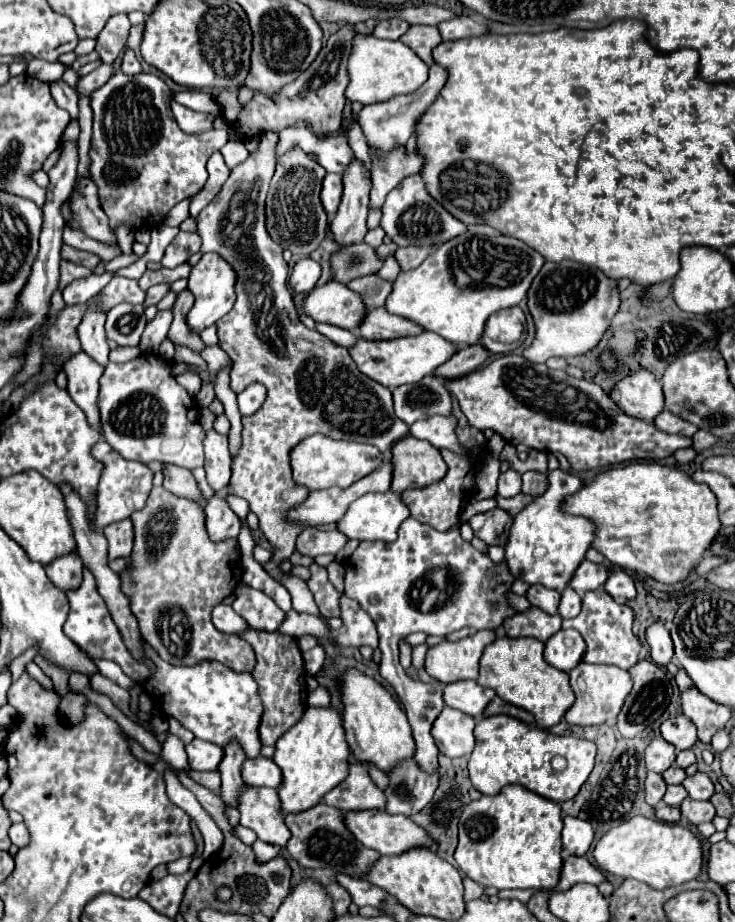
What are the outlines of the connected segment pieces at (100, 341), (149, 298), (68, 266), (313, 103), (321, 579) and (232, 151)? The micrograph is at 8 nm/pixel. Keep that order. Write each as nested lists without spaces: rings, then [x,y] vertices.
[[[101,292],[91,298],[89,308],[83,314],[83,320],[77,328],[77,334],[79,334],[83,350],[91,358],[95,358],[99,364],[105,366],[109,362],[109,358],[107,358],[109,356],[109,346],[107,346],[107,338],[105,338],[105,328],[103,328],[107,312],[101,308],[99,300],[101,300]]]
[[[157,284],[152,286],[146,292],[146,298],[143,303],[144,308],[157,305],[159,301],[169,292],[168,284]]]
[[[63,260],[61,262],[61,284],[59,284],[61,288],[59,290],[63,290],[67,284],[71,284],[76,279],[87,277],[91,273],[90,269],[80,264]]]
[[[343,26],[325,42],[315,62],[273,96],[253,90],[253,98],[241,106],[237,100],[239,90],[209,90],[209,94],[219,106],[223,118],[245,138],[255,138],[263,132],[281,132],[283,128],[293,126],[295,122],[307,122],[307,128],[317,136],[317,140],[325,140],[327,134],[341,128],[341,114],[347,102],[343,96],[347,88],[347,56],[351,52],[353,36],[353,26]]]
[[[311,564],[311,580],[307,582],[313,596],[315,596],[315,604],[319,606],[321,614],[339,614],[339,596],[341,592],[335,590],[335,586],[329,582],[327,578],[327,570]]]
[[[229,140],[223,148],[221,148],[221,154],[225,158],[225,164],[229,166],[229,170],[233,170],[239,162],[245,162],[247,160],[247,148],[243,146],[243,142],[233,142]]]

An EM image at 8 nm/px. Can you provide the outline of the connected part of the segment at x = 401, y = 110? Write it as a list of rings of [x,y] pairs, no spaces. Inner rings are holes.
[[[433,64],[429,68],[429,80],[423,84],[423,88],[419,88],[413,94],[405,94],[405,96],[393,96],[391,100],[385,102],[375,102],[375,104],[367,104],[363,106],[363,110],[357,114],[357,122],[365,134],[367,146],[371,150],[375,150],[377,156],[389,154],[391,150],[405,146],[405,142],[411,138],[413,134],[413,126],[415,120],[419,120],[419,116],[427,110],[427,106],[435,100],[435,94],[439,94],[439,88],[443,88],[447,80],[445,70],[441,70],[437,64]]]

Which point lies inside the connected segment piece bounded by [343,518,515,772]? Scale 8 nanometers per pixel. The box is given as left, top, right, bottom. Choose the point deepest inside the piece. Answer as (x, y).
(428, 581)

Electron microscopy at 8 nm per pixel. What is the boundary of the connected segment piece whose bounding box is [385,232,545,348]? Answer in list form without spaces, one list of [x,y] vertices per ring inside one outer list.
[[[465,232],[445,244],[441,244],[435,252],[431,252],[421,266],[409,272],[401,272],[399,278],[393,284],[393,292],[387,298],[385,308],[391,314],[415,320],[417,324],[423,324],[425,330],[437,332],[445,340],[463,346],[477,344],[487,318],[501,310],[501,308],[511,308],[517,306],[525,296],[527,290],[533,282],[533,278],[539,274],[541,266],[545,264],[545,258],[529,248],[527,244],[519,242],[517,238],[511,236],[483,236],[483,234],[471,234]]]

